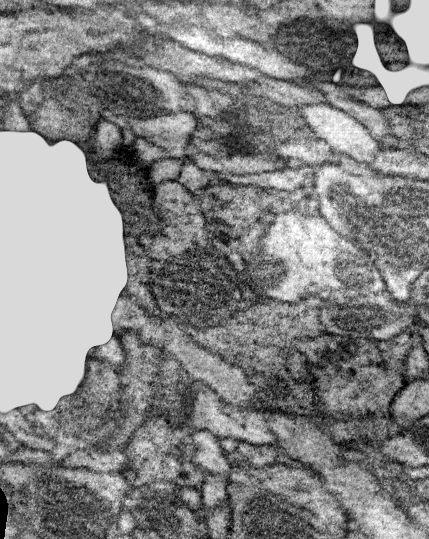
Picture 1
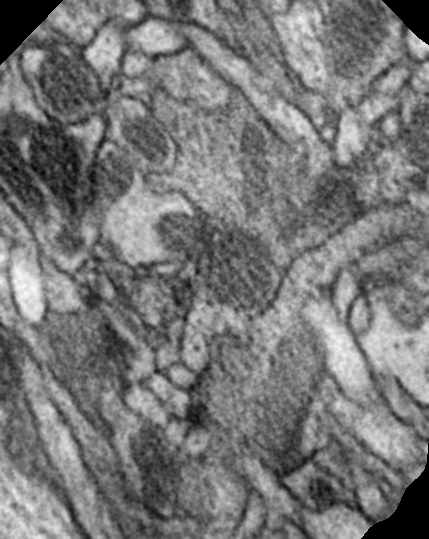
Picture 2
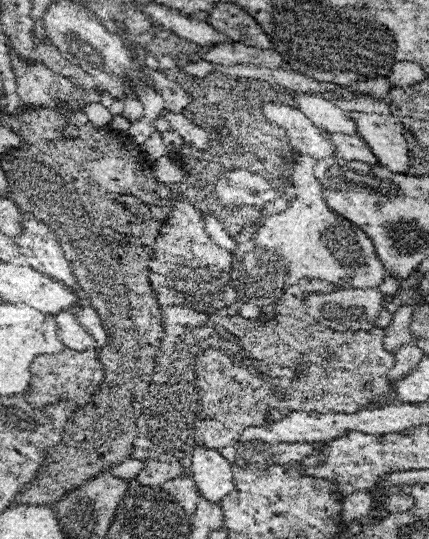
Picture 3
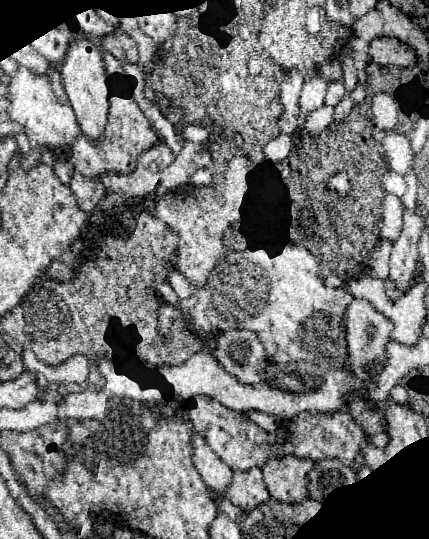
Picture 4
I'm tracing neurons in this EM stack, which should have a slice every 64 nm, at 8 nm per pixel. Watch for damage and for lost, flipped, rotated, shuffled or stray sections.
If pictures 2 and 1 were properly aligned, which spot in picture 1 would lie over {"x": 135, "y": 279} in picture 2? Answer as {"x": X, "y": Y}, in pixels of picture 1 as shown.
{"x": 265, "y": 207}

